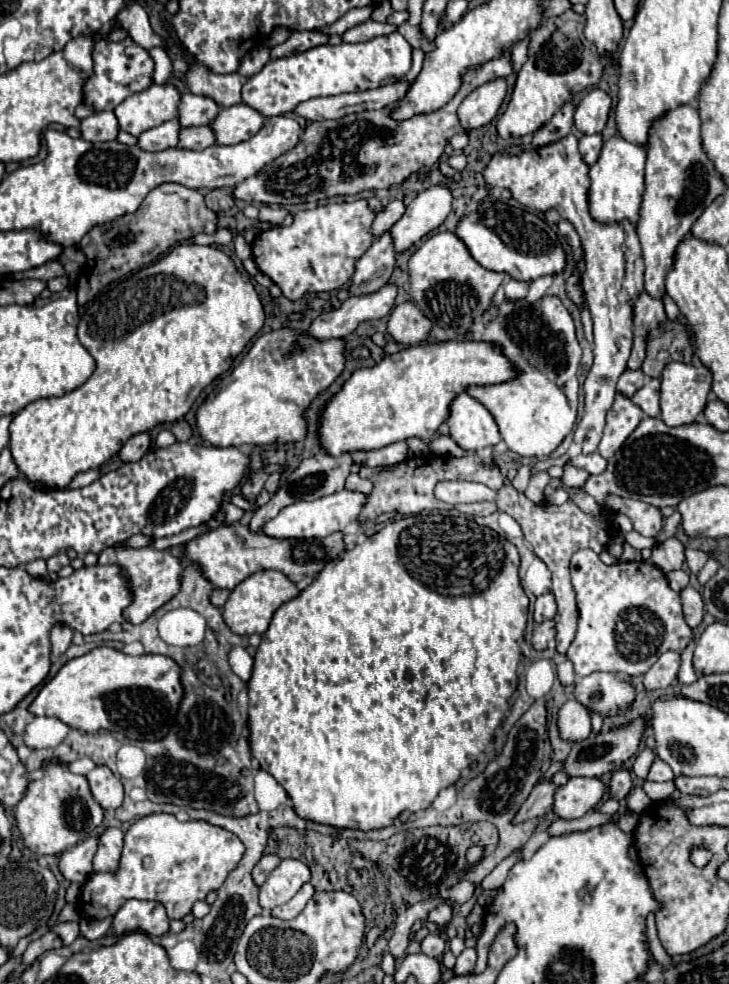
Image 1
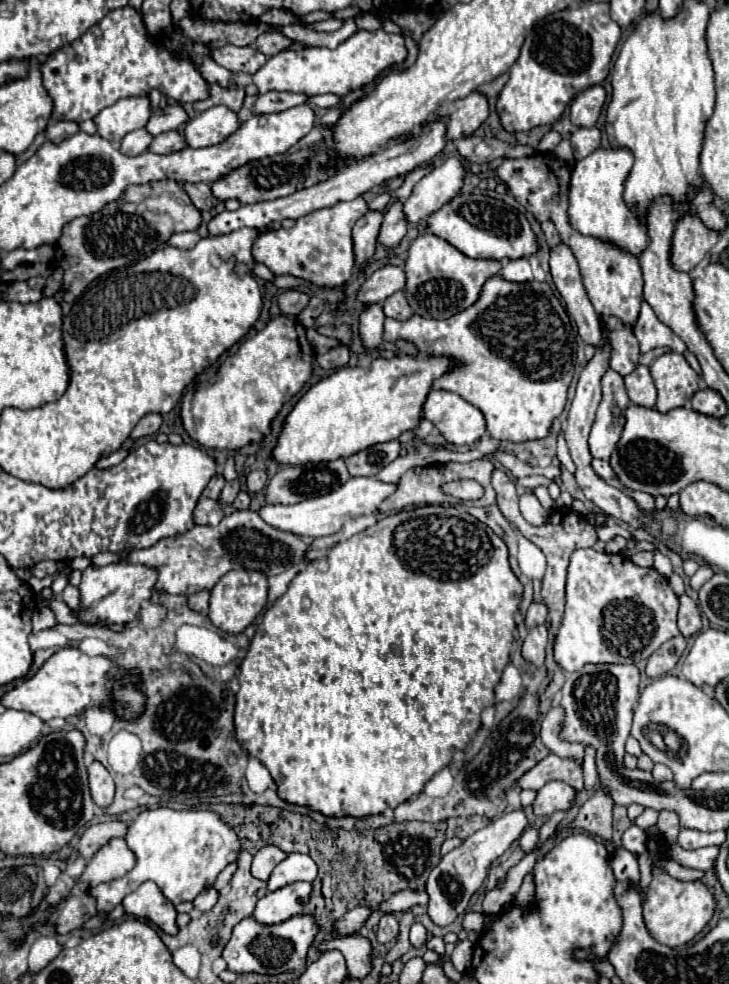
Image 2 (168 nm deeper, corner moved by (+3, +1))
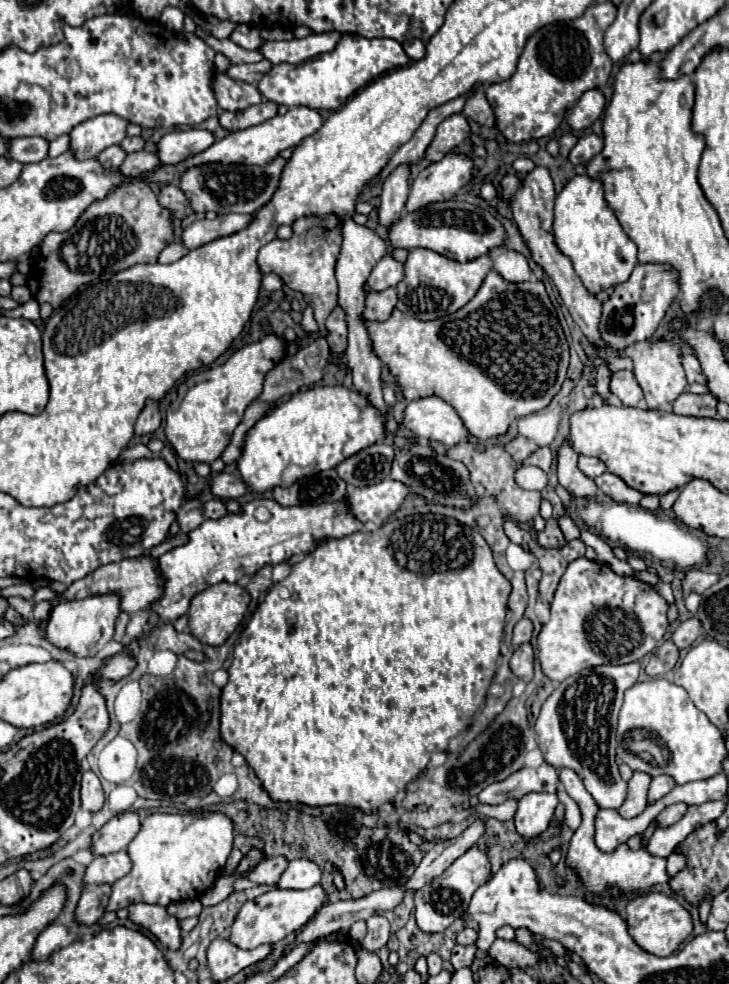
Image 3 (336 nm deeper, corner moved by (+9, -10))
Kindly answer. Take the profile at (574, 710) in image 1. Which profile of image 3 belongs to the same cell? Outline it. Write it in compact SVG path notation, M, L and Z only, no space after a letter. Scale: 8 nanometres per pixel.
M560 768L560 780L564 784L564 790L568 792L568 796L580 806L582 810L582 824L580 828L574 832L570 848L568 848L568 864L572 868L578 870L580 878L584 880L584 886L592 892L606 892L608 886L622 890L622 892L644 892L646 888L654 886L654 884L662 884L662 882L670 882L670 874L666 870L666 858L660 856L652 856L648 850L638 848L632 850L626 844L618 846L614 852L600 852L594 844L594 816L598 812L596 802L592 800L592 796L586 792L580 776L576 776L576 772L572 772L570 768Z

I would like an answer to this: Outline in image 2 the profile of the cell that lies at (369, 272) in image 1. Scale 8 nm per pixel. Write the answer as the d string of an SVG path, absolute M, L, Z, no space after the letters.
M394 201L384 211L384 221L382 221L378 241L382 245L386 245L388 249L394 249L402 241L402 237L406 235L406 225L408 225L408 221L406 221L406 215L404 215L402 203Z

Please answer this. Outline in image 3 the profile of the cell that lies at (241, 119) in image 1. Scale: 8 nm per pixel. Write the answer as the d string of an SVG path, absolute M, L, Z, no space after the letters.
M202 128L174 130L158 142L158 156L162 164L178 164L198 152L204 152L214 142L216 142L216 136L212 136L212 132Z

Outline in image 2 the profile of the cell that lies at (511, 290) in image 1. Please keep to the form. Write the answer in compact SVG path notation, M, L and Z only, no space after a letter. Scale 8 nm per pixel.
M520 257L520 259L506 259L502 263L502 269L500 269L500 275L508 281L516 281L516 283L522 283L522 281L532 281L532 267L528 263L526 257Z

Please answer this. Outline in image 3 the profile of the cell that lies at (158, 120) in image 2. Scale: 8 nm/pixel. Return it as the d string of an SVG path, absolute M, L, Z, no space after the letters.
M128 136L128 138L124 138L122 142L120 142L120 146L126 150L126 152L138 152L138 150L142 150L144 148L144 138L142 136Z

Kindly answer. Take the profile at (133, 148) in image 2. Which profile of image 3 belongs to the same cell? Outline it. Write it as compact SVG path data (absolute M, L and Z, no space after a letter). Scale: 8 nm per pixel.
M110 146L98 154L98 160L104 166L114 166L114 168L118 168L124 162L124 158L126 158L126 152L120 146Z

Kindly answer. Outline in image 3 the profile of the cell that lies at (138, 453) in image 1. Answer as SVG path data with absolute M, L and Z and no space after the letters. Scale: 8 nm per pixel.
M148 400L148 404L146 404L144 410L142 410L142 414L138 416L134 434L136 434L136 436L154 434L154 432L160 428L160 422L162 422L162 420L160 420L160 412L158 412L158 402Z

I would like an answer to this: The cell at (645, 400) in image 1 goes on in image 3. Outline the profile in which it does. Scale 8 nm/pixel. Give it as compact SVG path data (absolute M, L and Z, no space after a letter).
M620 370L612 374L610 382L610 392L620 398L624 406L638 406L642 400L642 388L636 384L634 372L632 370Z

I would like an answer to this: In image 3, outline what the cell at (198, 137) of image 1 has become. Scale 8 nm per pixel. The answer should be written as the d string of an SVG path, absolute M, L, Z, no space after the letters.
M140 150L140 152L132 152L126 156L124 164L120 166L120 172L126 176L140 176L148 170L154 170L156 166L160 166L160 158L156 156L156 152Z

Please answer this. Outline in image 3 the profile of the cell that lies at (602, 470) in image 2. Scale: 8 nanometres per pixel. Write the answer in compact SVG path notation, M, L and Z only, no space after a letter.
M610 472L600 474L598 478L594 478L594 482L596 482L596 486L598 486L606 496L610 496L610 498L616 500L616 502L638 504L638 502L642 500L642 496L644 496L644 494L640 494L638 490L626 486L618 476L614 476L614 474L610 474Z

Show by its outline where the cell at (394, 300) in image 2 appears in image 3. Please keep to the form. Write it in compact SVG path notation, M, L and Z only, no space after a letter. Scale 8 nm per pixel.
M388 288L384 292L370 292L366 294L366 310L364 318L370 322L384 322L392 316L396 308L396 288Z

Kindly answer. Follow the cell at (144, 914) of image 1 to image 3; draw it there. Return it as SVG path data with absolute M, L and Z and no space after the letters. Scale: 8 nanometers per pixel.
M136 902L128 906L128 918L150 930L162 944L166 944L170 950L178 950L180 948L180 926L178 920L174 916L170 916L166 912L164 906L158 904L144 904L144 902Z

